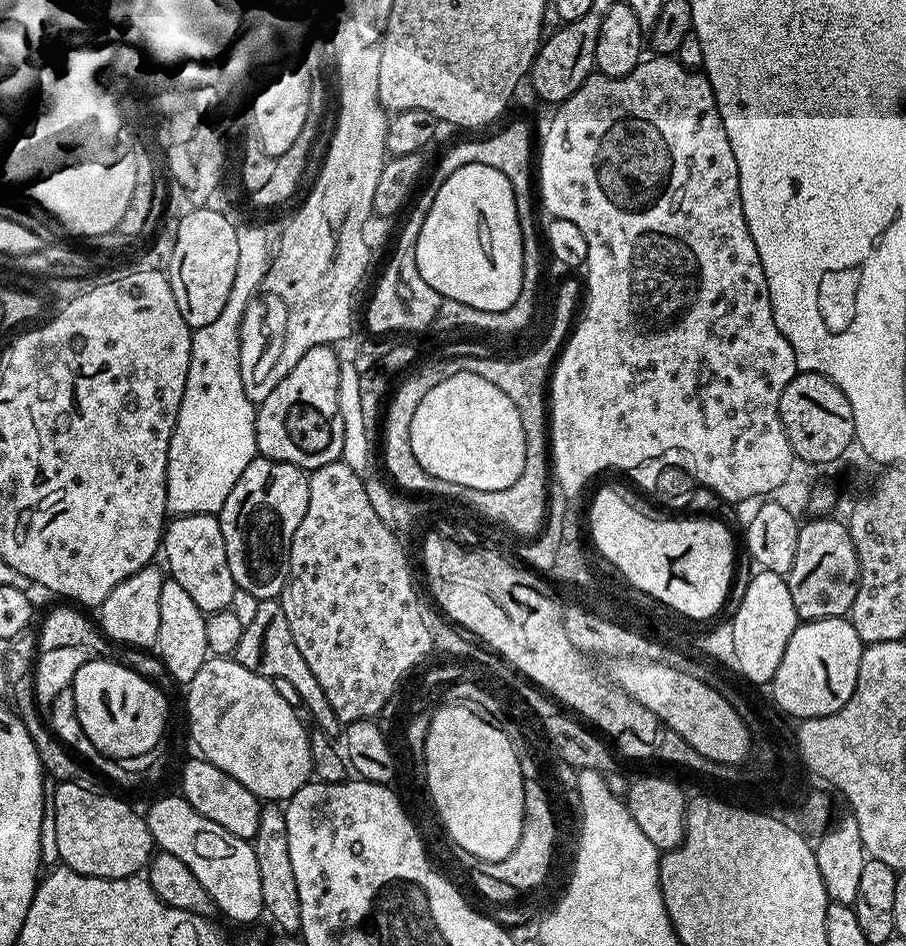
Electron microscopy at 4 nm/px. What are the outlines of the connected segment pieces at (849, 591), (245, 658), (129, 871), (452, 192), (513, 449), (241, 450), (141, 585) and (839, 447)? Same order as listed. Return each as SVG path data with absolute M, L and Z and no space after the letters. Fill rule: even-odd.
M832 522L805 527L794 570L790 570L786 579L790 586L790 598L794 598L796 618L801 625L847 617L854 598L856 562L843 531Z
M283 599L265 600L258 610L258 622L247 629L244 638L244 648L239 659L254 674L265 676L270 681L281 680L290 682L298 689L298 694L304 703L303 711L314 720L315 726L320 730L323 743L340 746L344 743L344 722L346 717L338 714L326 698L326 690L322 690L322 682L318 682L318 674L314 674L314 666L306 662L302 650L298 650L298 642L294 642L294 630L290 630L290 614L286 614Z
M66 784L58 792L55 809L57 838L60 855L67 867L103 880L138 880L147 877L162 852L151 819L112 796L95 796L90 789L82 784Z
M469 166L464 174L454 178L443 191L440 205L428 229L422 232L420 241L420 269L422 274L426 274L426 282L430 282L430 286L434 286L434 290L438 290L445 301L470 306L470 310L478 310L482 314L502 314L514 310L524 293L526 258L516 191L510 178L493 168Z
M467 370L438 386L438 390L426 398L416 419L418 458L422 458L434 474L442 474L442 478L454 482L466 482L468 487L497 489L521 482L527 468L527 444L526 420L522 418L518 402L514 402L502 386L494 386L494 382L486 382L486 378L474 376Z
M228 326L215 328L212 332L205 336L199 337L195 341L194 351L192 353L192 369L190 370L190 382L186 386L186 398L182 402L182 414L178 418L178 426L174 438L170 442L170 454L166 462L166 498L164 499L164 522L168 525L172 522L185 519L185 517L205 517L207 520L219 517L222 510L222 502L226 502L226 498L230 494L230 490L234 490L234 486L238 482L238 478L242 475L242 470L246 469L246 464L252 458L258 455L260 447L260 421L258 419L257 409L251 408L246 402L246 394L242 390L242 382L238 376L236 369L236 348L237 333L228 329Z
M155 563L142 565L134 574L126 574L104 595L98 605L100 631L113 645L125 644L125 649L138 652L155 653L160 646L162 634L162 598L166 572L163 567L155 568Z
M797 371L796 375L790 378L790 382L786 382L780 399L780 421L797 461L801 465L809 464L807 467L812 470L839 465L856 440L856 419L850 402L846 402L838 386L834 386L829 380L813 372Z

